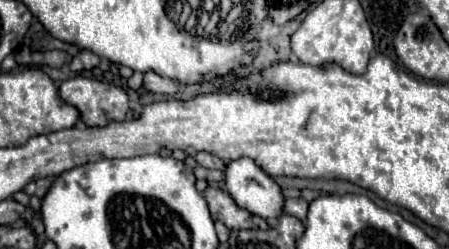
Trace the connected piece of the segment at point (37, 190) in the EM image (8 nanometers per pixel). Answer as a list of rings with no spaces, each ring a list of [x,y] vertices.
[[[43,178],[43,180],[33,180],[31,184],[27,184],[25,188],[23,188],[23,192],[25,194],[29,194],[29,196],[37,196],[37,198],[41,198],[41,196],[45,196],[45,192],[47,192],[47,188],[51,186],[51,182],[53,182],[55,178]]]

